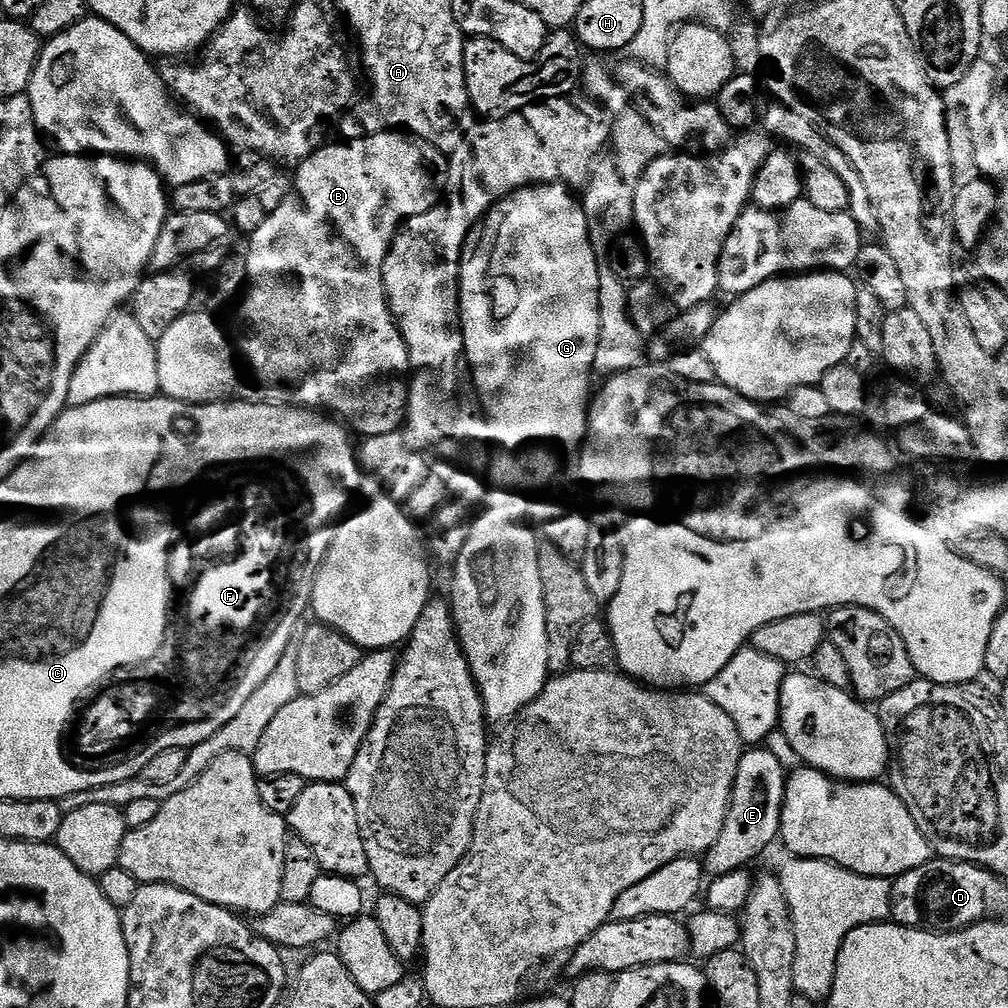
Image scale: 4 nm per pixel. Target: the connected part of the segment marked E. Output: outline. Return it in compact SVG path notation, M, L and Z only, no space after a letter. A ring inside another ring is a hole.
M756 746L740 757L722 834L702 860L704 871L709 877L725 876L747 869L751 860L758 859L772 843L777 843L786 771L784 772L783 762L766 749L764 746Z

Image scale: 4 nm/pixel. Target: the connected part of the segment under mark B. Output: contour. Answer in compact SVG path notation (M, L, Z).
M389 130L373 136L365 136L363 140L339 143L325 143L317 152L310 154L310 158L306 158L298 165L294 172L292 191L278 206L278 210L274 210L274 214L270 214L270 218L266 218L266 222L262 222L262 226L258 226L258 230L251 233L249 240L252 241L246 249L248 283L239 301L240 309L236 312L236 340L234 336L234 352L242 365L243 379L245 376L248 381L245 384L243 381L239 385L238 396L240 392L239 399L250 404L286 404L323 410L343 421L353 433L361 432L361 437L367 438L378 434L400 432L406 424L410 379L408 351L388 305L382 270L386 262L386 254L392 249L392 240L400 225L418 214L426 214L426 210L430 210L436 204L438 180L436 184L435 178L432 177L432 168L424 157L425 145L403 131Z

